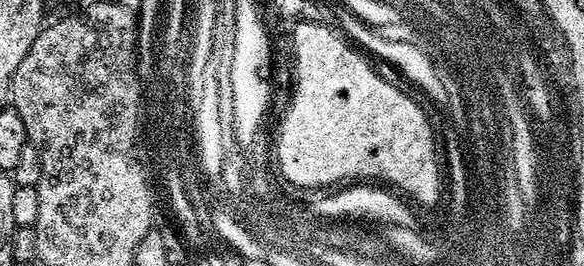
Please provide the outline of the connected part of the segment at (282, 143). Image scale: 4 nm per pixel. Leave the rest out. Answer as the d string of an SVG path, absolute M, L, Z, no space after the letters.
M304 21L298 30L298 55L292 58L298 79L294 82L294 99L282 118L276 143L276 150L282 153L282 166L285 167L286 174L306 185L348 178L352 174L369 175L375 182L388 178L398 182L398 189L404 186L424 202L431 201L437 193L437 179L430 134L423 121L427 111L416 99L409 98L400 87L381 78L341 33L333 34L328 27L321 26L316 21Z

